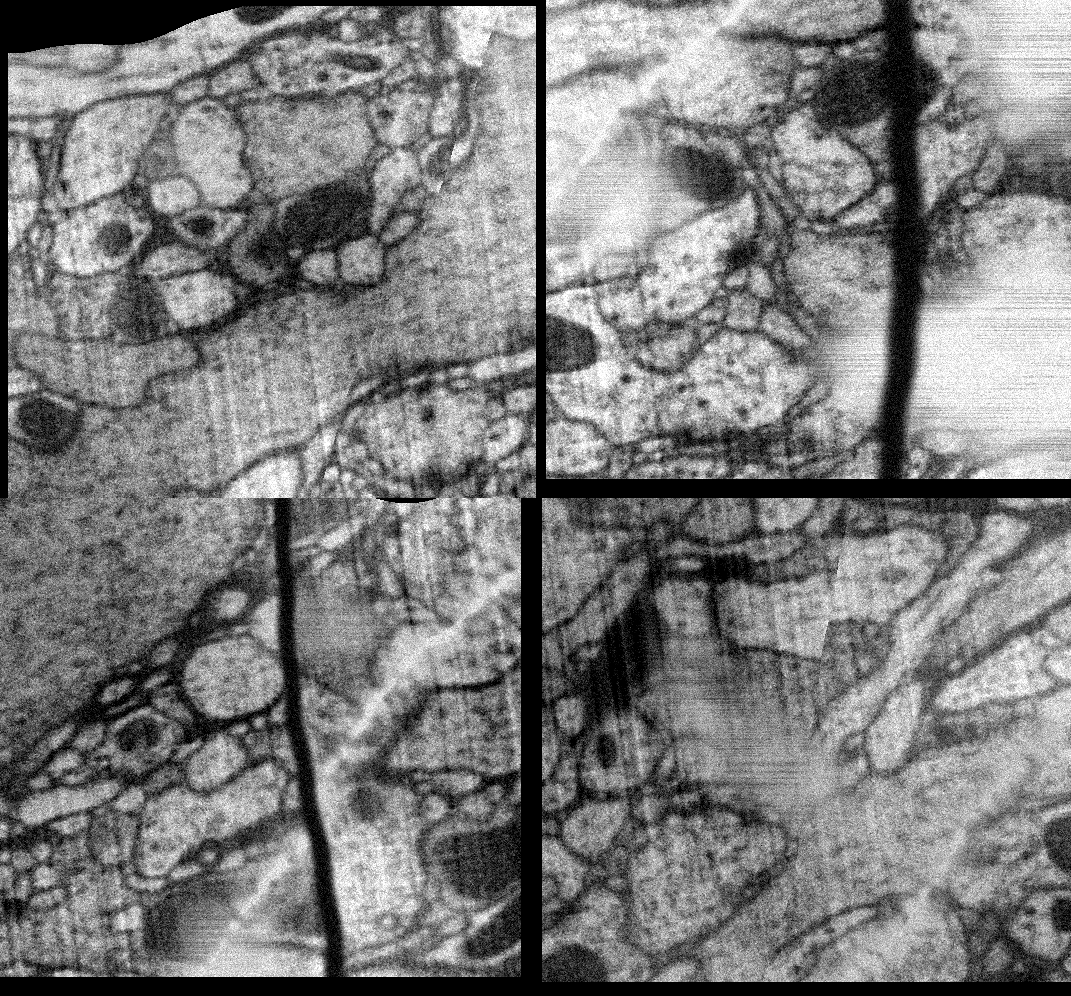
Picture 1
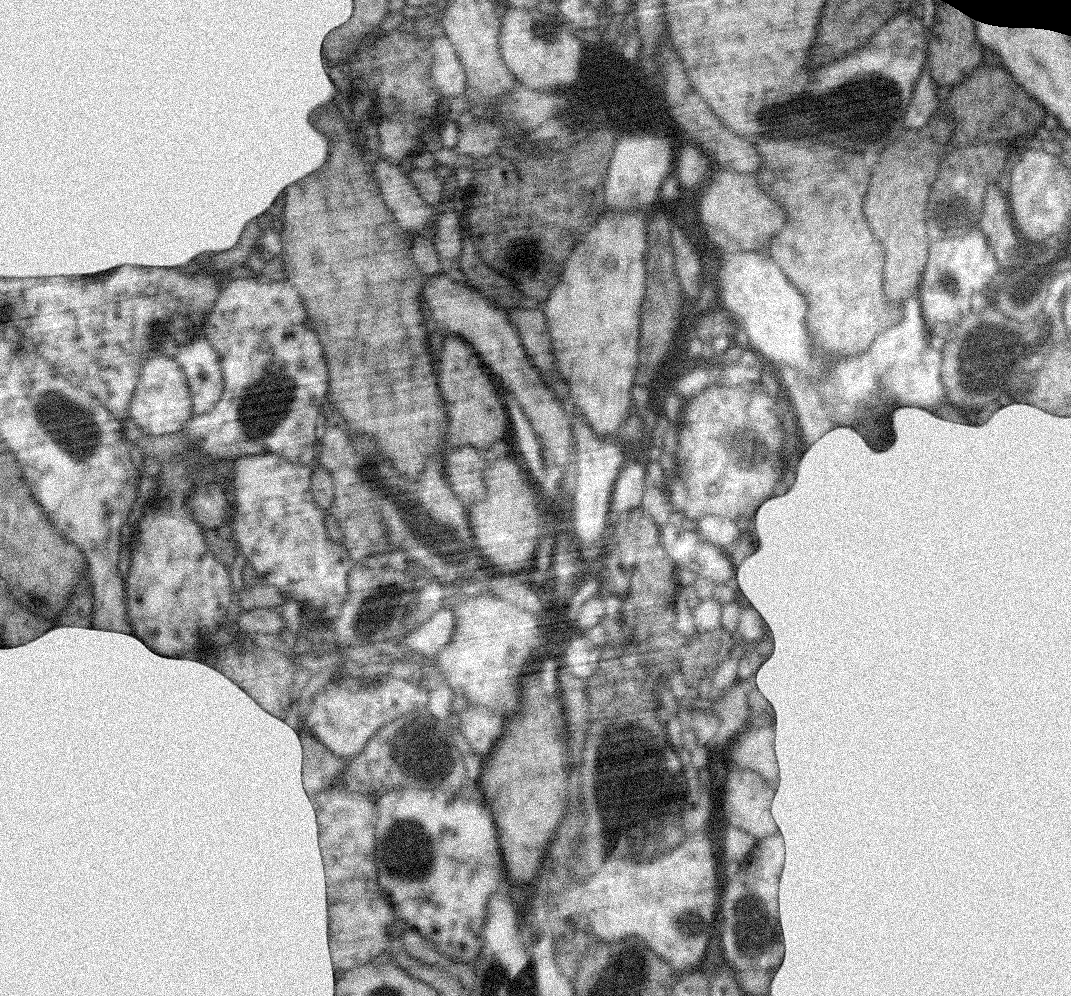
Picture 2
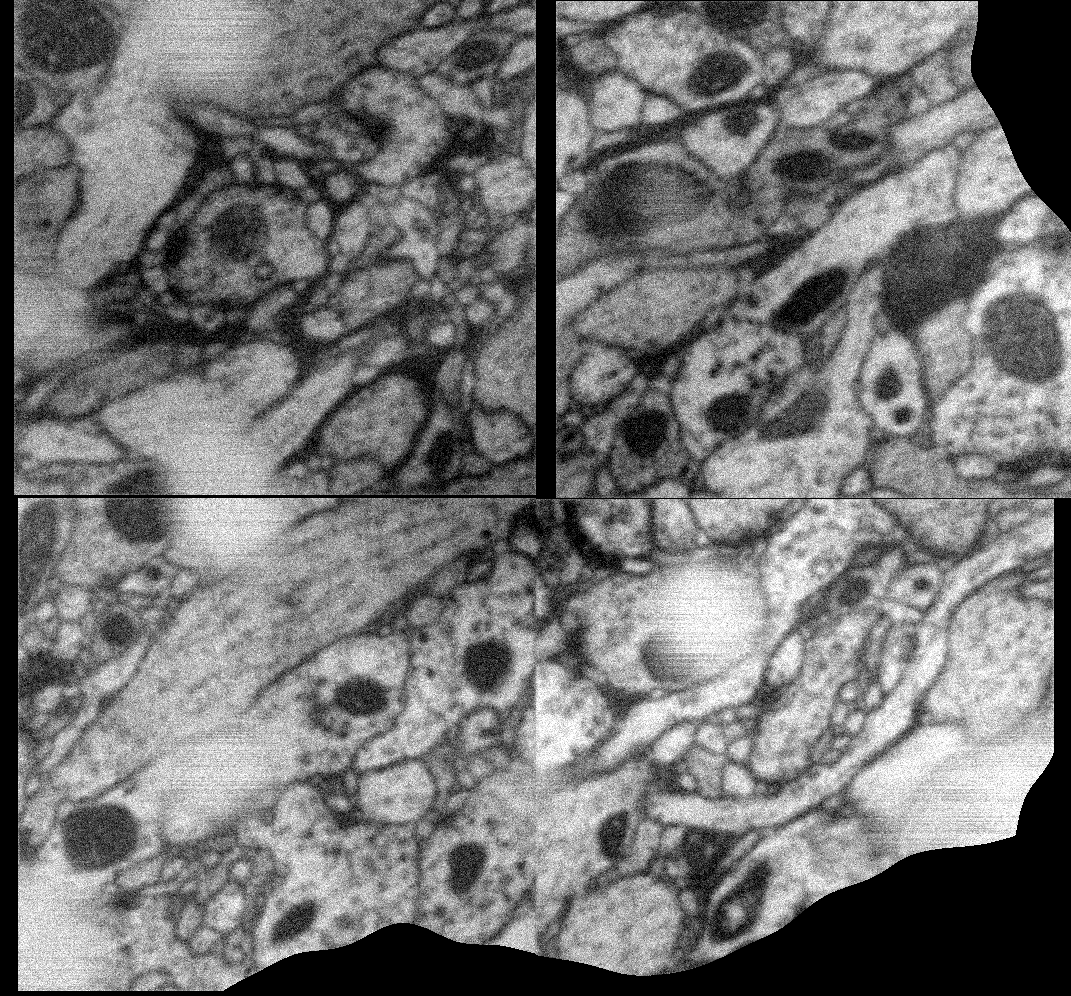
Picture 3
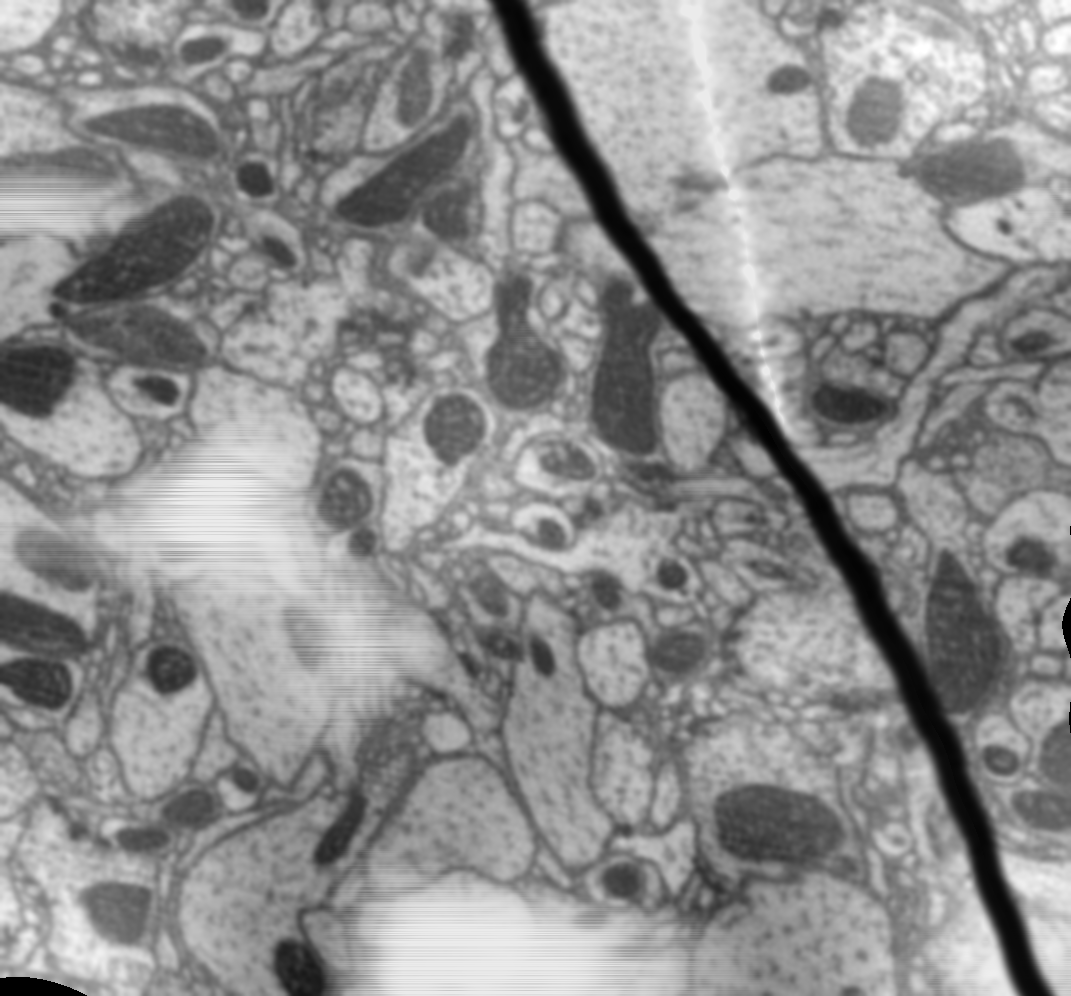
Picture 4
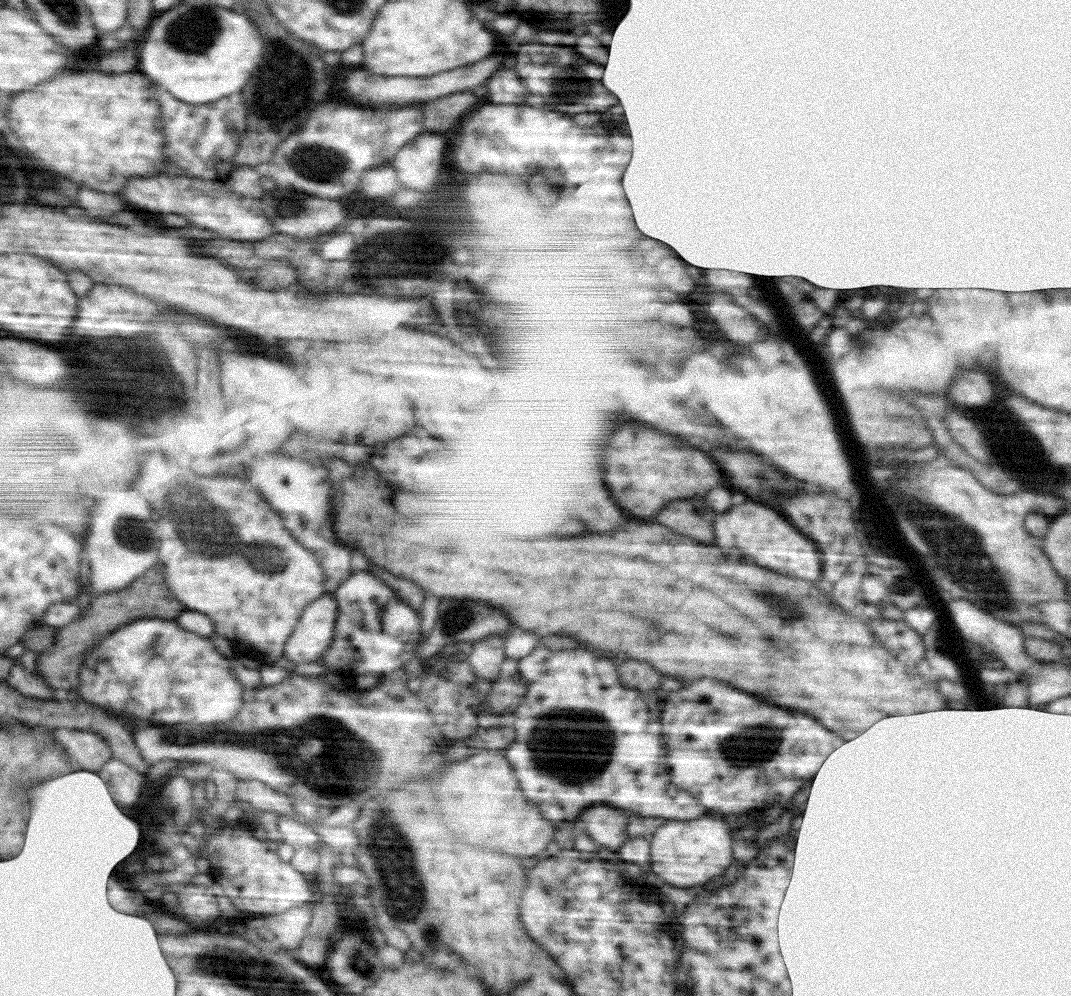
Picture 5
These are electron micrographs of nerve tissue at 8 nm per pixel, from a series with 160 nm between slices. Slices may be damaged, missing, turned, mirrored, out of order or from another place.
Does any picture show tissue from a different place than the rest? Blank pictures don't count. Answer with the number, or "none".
4

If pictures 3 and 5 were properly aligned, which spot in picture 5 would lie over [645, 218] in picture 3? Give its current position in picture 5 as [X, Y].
[414, 286]

